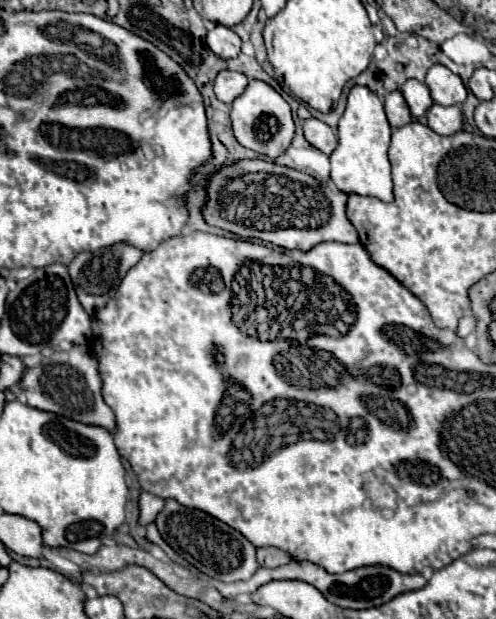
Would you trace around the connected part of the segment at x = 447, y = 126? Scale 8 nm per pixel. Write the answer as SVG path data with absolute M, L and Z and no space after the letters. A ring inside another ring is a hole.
M434 103L426 111L426 123L438 135L452 135L462 129L462 111L458 105L438 105Z

